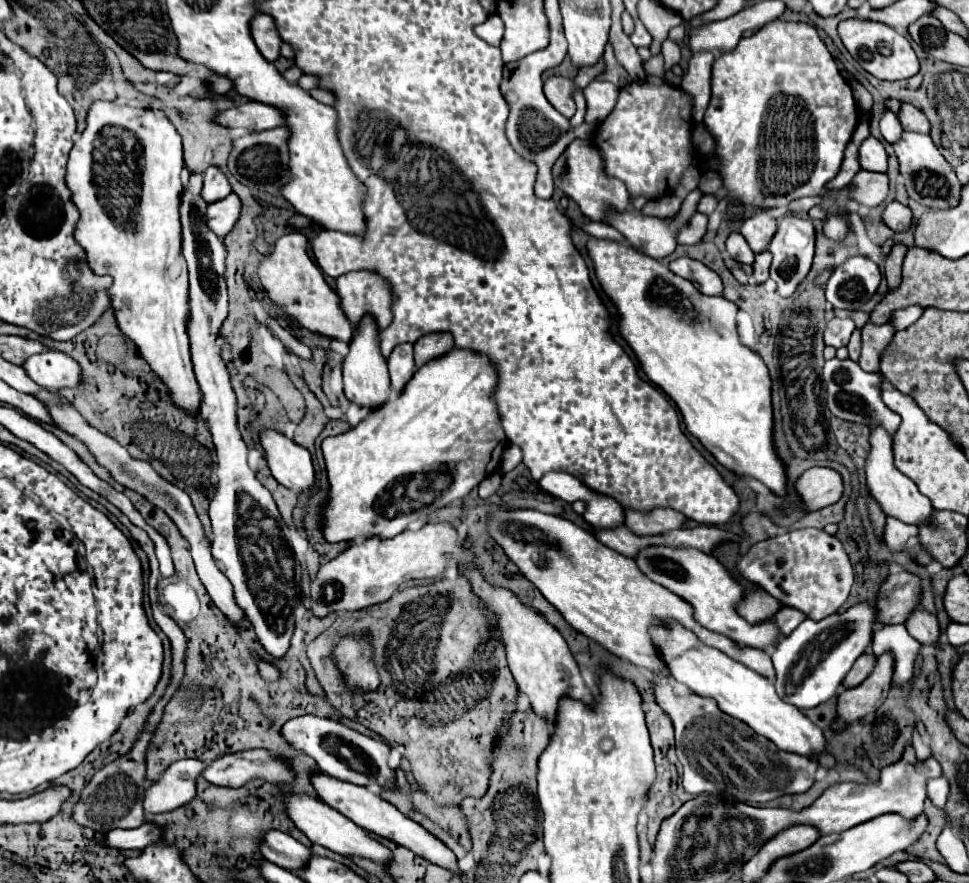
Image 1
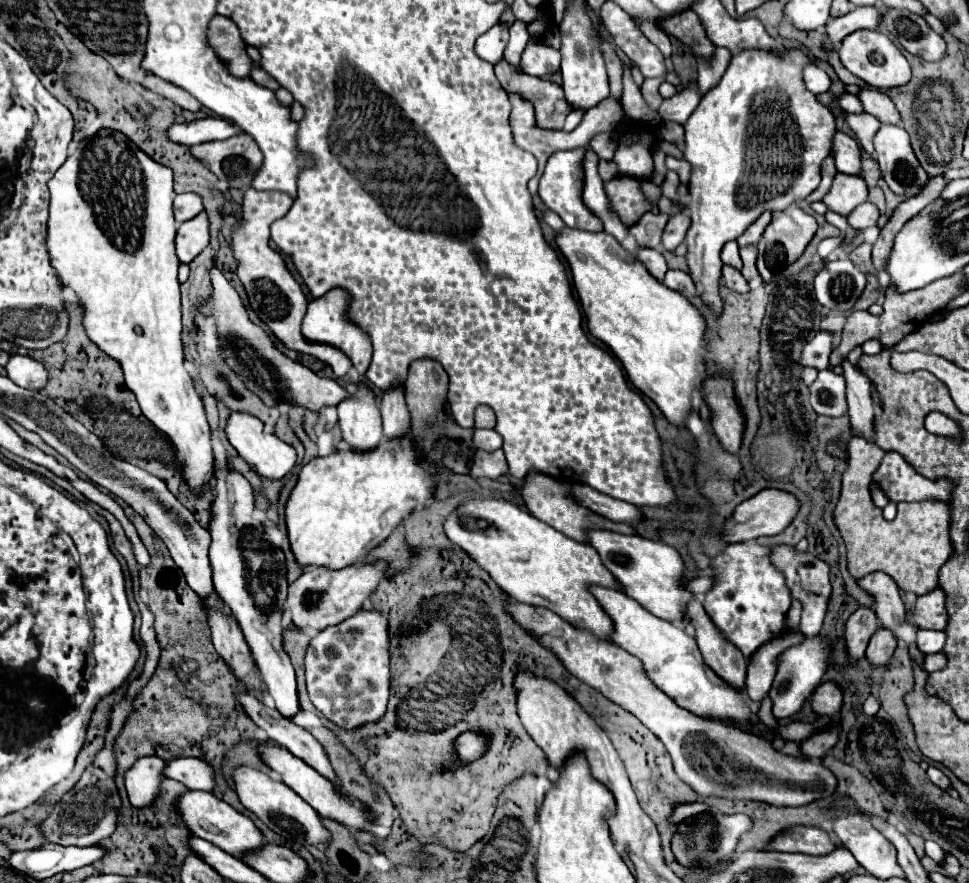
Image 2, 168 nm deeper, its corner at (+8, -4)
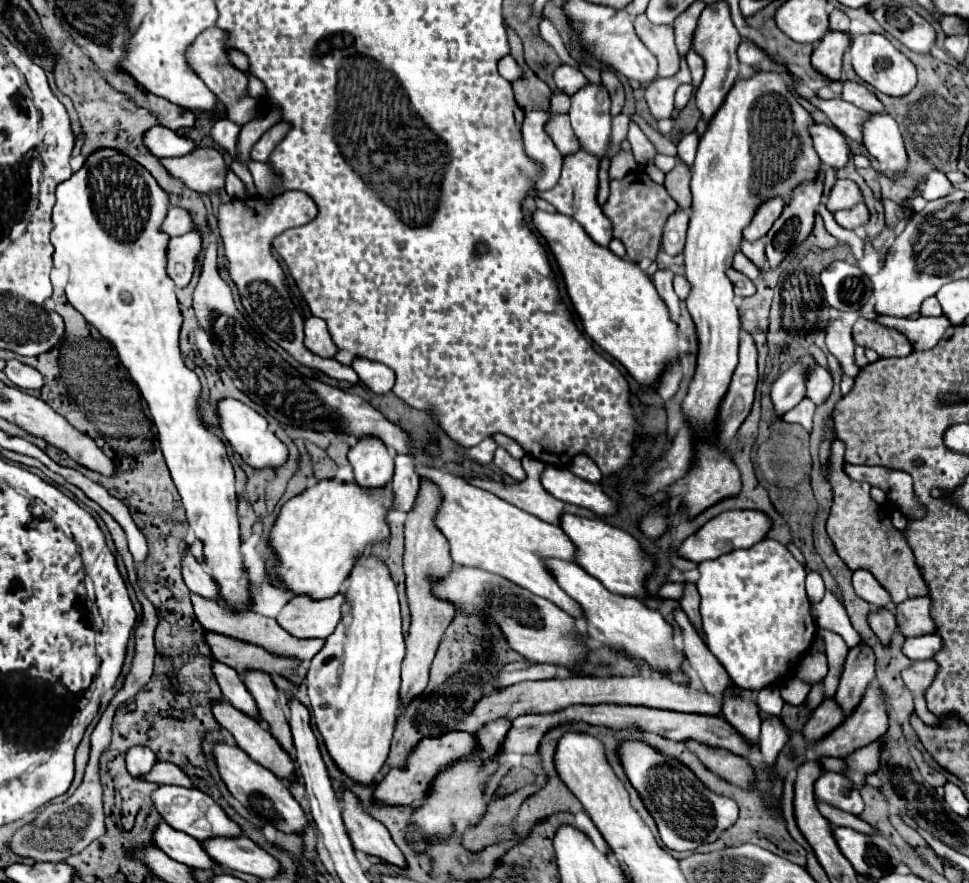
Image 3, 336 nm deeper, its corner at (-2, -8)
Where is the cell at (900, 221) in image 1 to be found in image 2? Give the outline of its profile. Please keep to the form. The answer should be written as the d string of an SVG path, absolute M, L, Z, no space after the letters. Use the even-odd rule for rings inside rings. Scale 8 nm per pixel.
M865 202L865 204L857 206L855 212L851 212L847 216L849 226L855 228L855 230L863 230L863 228L869 228L869 226L877 226L877 220L879 220L879 212L877 212L877 206L871 204L871 202Z

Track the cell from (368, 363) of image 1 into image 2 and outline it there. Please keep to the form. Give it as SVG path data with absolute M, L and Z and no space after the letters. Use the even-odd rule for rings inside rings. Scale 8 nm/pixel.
M357 384L355 394L337 406L343 440L353 452L371 452L383 440L381 412L373 392Z

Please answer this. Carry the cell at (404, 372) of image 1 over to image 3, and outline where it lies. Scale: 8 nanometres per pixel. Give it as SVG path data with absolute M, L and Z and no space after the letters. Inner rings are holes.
M409 454L395 456L395 474L391 480L391 488L395 492L395 510L411 510L417 488L419 488L419 474L415 472L415 460Z

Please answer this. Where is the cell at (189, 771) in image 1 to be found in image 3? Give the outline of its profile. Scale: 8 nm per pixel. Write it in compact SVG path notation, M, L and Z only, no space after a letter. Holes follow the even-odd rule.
M133 746L127 750L127 770L133 778L143 780L143 776L157 764L157 756L145 746Z

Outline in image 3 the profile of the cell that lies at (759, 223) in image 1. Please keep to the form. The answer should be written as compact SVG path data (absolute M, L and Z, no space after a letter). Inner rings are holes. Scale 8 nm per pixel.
M767 200L767 204L761 204L759 212L755 214L749 228L743 230L743 238L749 240L749 242L755 242L755 240L763 238L771 230L773 222L781 216L783 206L785 206L783 200Z

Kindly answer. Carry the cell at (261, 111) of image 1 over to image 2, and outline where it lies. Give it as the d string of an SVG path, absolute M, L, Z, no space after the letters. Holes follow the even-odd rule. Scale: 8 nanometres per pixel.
M201 118L201 120L169 126L167 138L183 146L195 146L201 142L227 140L229 136L235 136L239 132L241 130L235 124L229 124L221 118Z

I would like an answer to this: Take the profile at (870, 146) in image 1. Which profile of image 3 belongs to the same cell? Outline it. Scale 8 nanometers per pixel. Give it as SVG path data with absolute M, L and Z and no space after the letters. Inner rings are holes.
M825 124L811 126L811 136L815 140L815 150L825 166L831 168L845 168L851 156L851 148L847 138L837 130Z

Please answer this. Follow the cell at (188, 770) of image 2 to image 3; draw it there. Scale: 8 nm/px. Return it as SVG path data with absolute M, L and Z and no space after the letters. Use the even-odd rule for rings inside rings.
M157 762L155 768L145 776L145 780L157 782L157 784L175 784L175 786L195 788L195 782L177 764L171 764L171 762Z

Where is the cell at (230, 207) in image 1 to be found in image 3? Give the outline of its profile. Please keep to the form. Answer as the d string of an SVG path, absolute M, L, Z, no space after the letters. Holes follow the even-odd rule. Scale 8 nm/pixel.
M197 230L171 238L171 244L167 246L167 258L169 258L167 272L179 288L185 288L189 284L201 248L203 248L203 238L201 232Z

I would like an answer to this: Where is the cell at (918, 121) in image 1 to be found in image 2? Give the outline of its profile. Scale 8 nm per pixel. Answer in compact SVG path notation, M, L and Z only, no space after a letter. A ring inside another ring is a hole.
M861 88L857 98L859 98L863 110L867 114L875 116L881 124L901 124L895 104L883 92L873 90L873 88Z

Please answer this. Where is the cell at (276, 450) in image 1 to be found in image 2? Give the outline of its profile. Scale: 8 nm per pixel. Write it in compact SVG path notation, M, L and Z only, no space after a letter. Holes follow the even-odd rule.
M233 410L229 414L229 418L227 418L225 434L227 434L227 440L231 442L231 446L239 452L239 456L243 460L247 460L247 464L259 476L263 476L267 480L279 480L295 466L295 458L297 458L295 450L289 444L285 444L283 440L279 440L275 434L265 432L263 422L253 414L247 414L247 412L241 412L241 410Z

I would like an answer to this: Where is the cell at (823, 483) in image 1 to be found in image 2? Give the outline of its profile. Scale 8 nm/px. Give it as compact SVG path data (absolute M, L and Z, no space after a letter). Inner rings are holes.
M761 490L759 494L755 494L753 498L741 502L731 518L727 520L723 532L721 532L721 538L729 544L737 544L737 542L747 542L747 540L753 540L753 538L759 538L759 536L773 536L773 534L779 534L783 532L791 520L795 518L799 510L799 504L797 504L797 498L787 494L787 492L781 492L781 490Z

